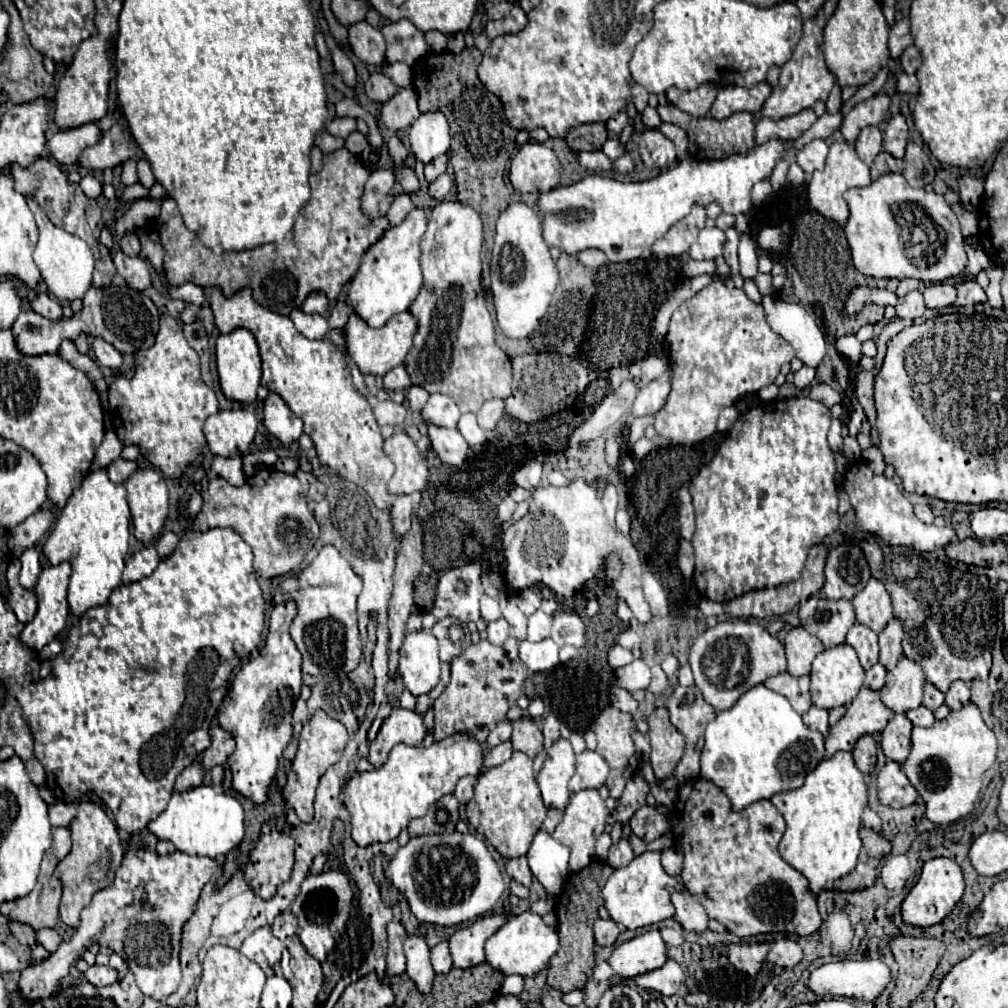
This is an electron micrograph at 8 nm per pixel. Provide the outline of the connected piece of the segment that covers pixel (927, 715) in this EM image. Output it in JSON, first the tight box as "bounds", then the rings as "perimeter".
{"bounds":[906,705,934,727],"perimeter":[[[920,705],[918,709],[906,711],[906,717],[912,721],[912,725],[920,725],[920,727],[928,727],[934,723],[934,713],[924,705]]]}

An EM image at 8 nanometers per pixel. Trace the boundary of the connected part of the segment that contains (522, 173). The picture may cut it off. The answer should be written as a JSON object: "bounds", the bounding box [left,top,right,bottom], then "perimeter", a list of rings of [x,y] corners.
{"bounds":[510,141,562,193],"perimeter":[[[530,141],[520,147],[510,165],[510,183],[520,193],[542,193],[560,183],[562,165],[556,153],[542,143]]]}

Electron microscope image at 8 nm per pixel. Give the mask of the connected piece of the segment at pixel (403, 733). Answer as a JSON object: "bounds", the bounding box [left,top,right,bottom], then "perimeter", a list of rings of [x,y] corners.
{"bounds":[368,707,426,767],"perimeter":[[[396,707],[392,709],[390,717],[382,723],[376,739],[370,743],[368,761],[374,767],[380,767],[384,765],[390,749],[396,743],[420,745],[424,737],[426,737],[426,727],[422,723],[422,715],[418,715],[416,711]]]}

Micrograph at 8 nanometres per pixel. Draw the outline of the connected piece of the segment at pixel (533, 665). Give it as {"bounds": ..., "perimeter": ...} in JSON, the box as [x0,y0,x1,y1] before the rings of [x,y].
{"bounds":[520,637,560,671],"perimeter":[[[548,637],[542,641],[522,641],[520,643],[520,659],[530,671],[548,671],[556,667],[558,661],[558,651],[560,647]]]}

